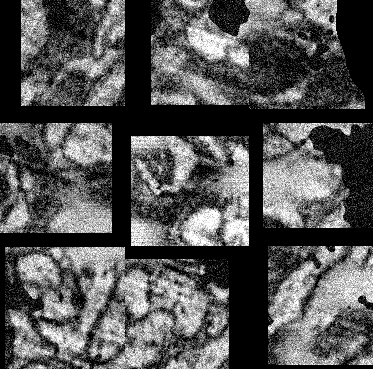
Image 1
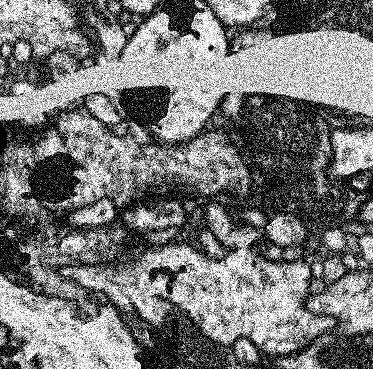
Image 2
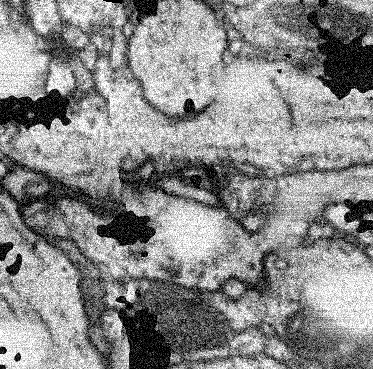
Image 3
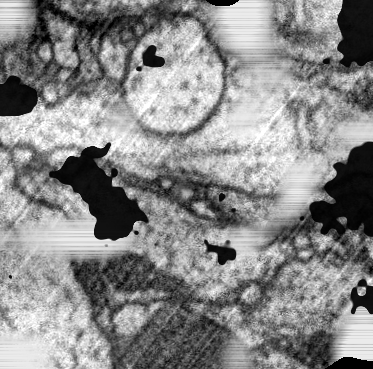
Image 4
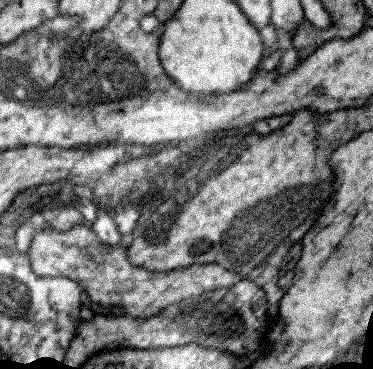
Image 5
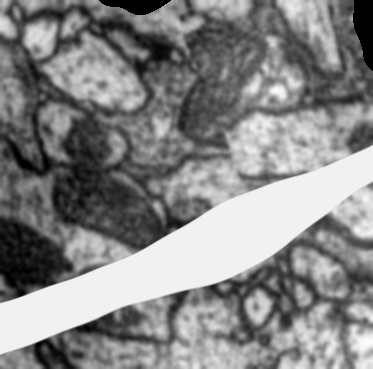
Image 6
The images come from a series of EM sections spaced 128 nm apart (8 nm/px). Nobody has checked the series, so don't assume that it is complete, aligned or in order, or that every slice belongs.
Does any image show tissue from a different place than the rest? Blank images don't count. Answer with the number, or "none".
1

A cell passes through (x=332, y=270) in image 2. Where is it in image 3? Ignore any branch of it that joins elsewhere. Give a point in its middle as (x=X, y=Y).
(x=319, y=230)

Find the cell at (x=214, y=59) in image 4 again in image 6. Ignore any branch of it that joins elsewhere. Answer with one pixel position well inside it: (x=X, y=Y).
(x=89, y=70)

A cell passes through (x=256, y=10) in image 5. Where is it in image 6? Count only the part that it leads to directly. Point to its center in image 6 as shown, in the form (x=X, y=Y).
(x=73, y=21)

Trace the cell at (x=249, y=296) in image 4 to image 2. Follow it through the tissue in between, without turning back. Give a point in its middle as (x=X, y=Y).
(x=246, y=355)

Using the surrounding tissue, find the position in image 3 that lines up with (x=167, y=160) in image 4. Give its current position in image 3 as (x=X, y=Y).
(x=158, y=138)

